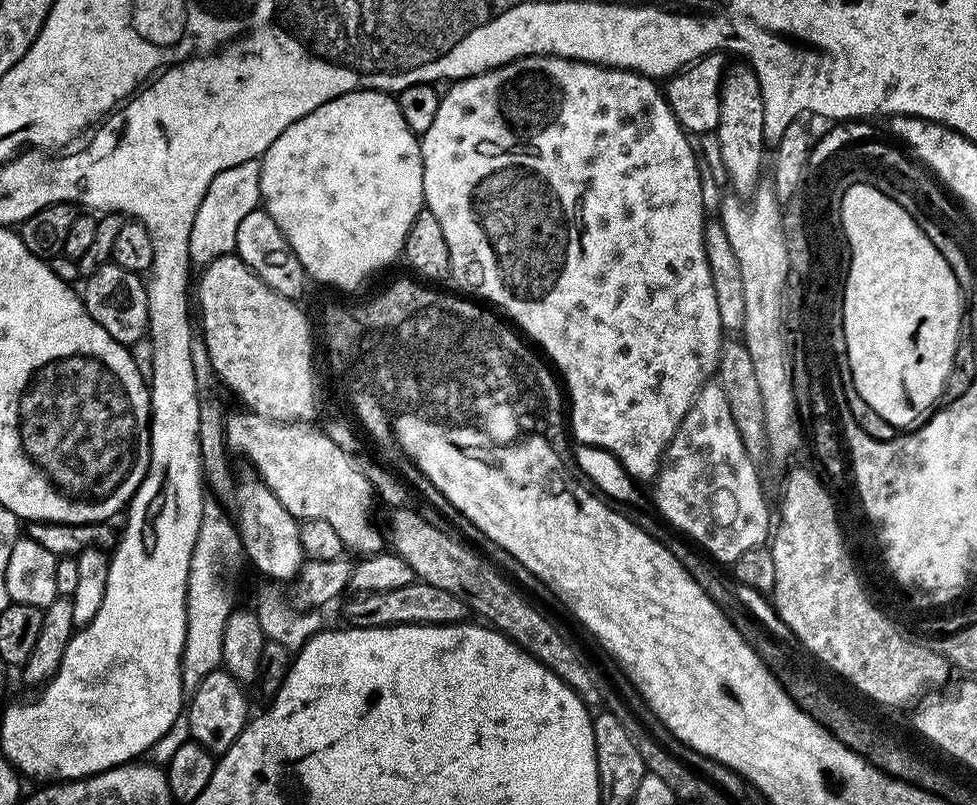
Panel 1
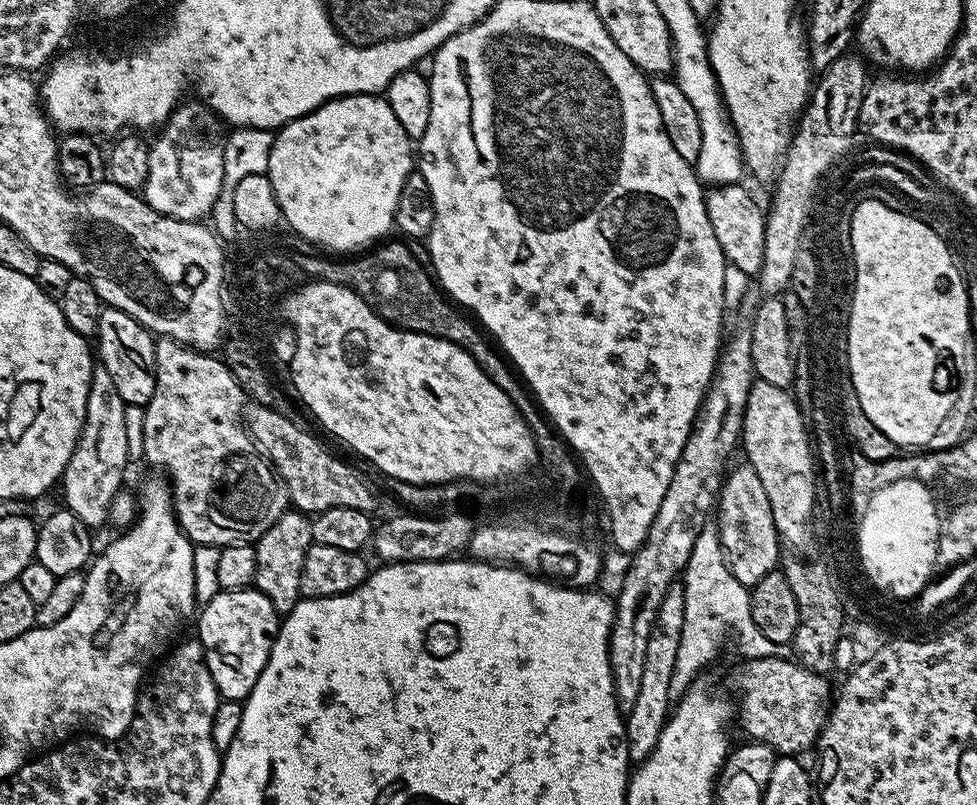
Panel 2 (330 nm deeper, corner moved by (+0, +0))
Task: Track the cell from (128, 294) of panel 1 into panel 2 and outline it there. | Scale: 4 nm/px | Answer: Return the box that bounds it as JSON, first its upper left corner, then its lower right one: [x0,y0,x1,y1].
[94,307,156,405]

